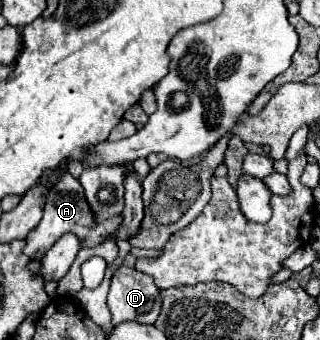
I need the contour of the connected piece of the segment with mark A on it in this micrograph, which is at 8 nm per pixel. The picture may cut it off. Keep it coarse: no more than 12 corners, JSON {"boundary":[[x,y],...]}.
{"boundary":[[67,170],[47,190],[43,218],[23,252],[43,256],[73,232],[95,246],[121,220],[99,224]]}

